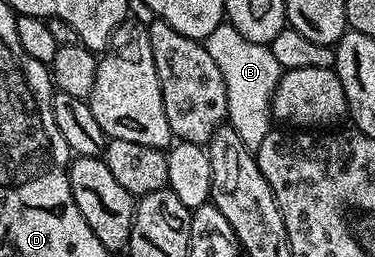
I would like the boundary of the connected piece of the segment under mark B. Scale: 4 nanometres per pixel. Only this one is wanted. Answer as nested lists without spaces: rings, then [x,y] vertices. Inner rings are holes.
[[[227,22],[210,30],[202,43],[210,58],[214,58],[218,70],[222,70],[222,78],[226,82],[227,123],[238,132],[238,137],[242,138],[248,149],[257,149],[274,124],[272,96],[282,75],[278,58],[274,58],[269,45],[242,38],[242,34],[238,34],[238,30]]]

